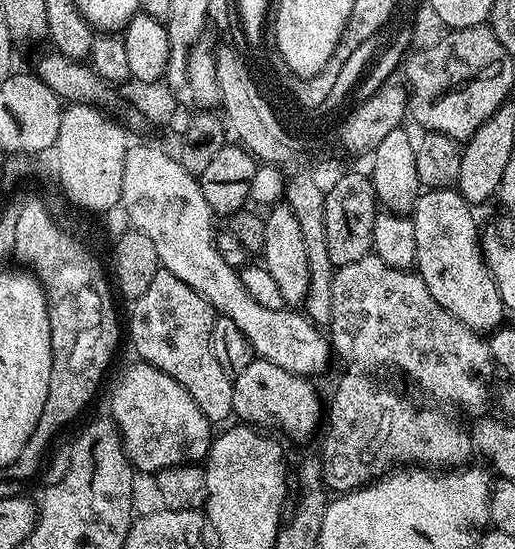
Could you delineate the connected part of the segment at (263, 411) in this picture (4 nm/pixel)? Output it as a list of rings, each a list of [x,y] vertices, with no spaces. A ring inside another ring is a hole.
[[[253,357],[252,362],[246,364],[246,368],[235,371],[232,380],[233,415],[244,424],[255,424],[260,428],[277,426],[294,441],[304,442],[322,426],[320,394],[312,382],[315,381],[311,377],[288,372],[286,368],[280,368],[278,364],[270,363],[265,358]]]

